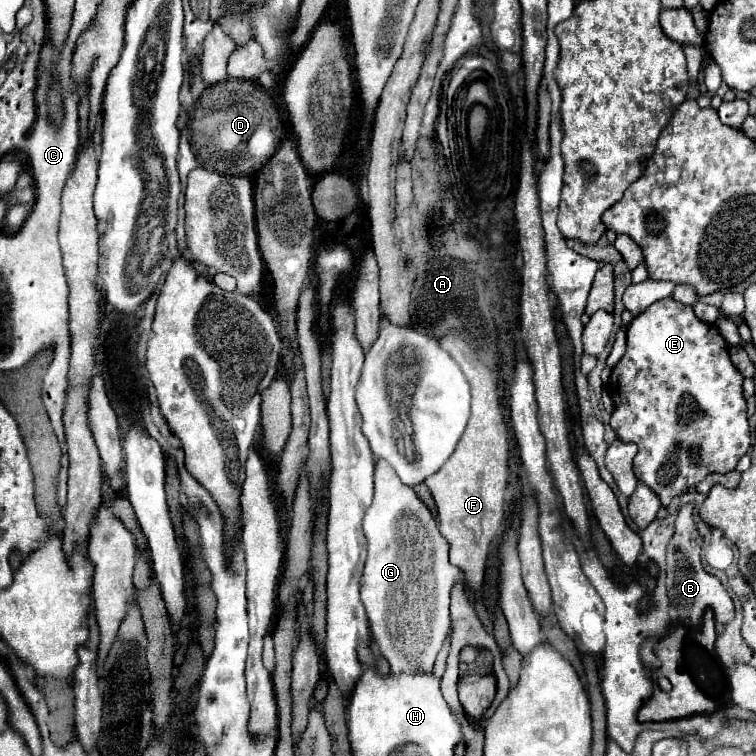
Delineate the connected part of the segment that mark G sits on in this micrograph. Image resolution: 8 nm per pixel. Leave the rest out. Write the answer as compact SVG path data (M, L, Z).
M375 460L375 498L365 512L363 530L369 542L369 554L363 568L361 600L365 604L379 654L389 662L393 674L403 674L411 670L431 672L449 632L451 590L457 584L461 570L451 566L449 562L447 540L439 534L433 510L415 494L413 486L403 484L395 470L383 460Z

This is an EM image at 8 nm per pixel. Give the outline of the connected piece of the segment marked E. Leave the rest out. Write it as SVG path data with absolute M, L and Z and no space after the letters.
M663 298L635 316L627 328L627 352L611 370L609 394L615 402L611 428L623 442L635 442L639 454L633 460L635 476L659 494L663 506L671 498L695 488L709 472L735 470L739 458L751 446L743 376L729 360L729 346L717 326L699 320L691 306Z

